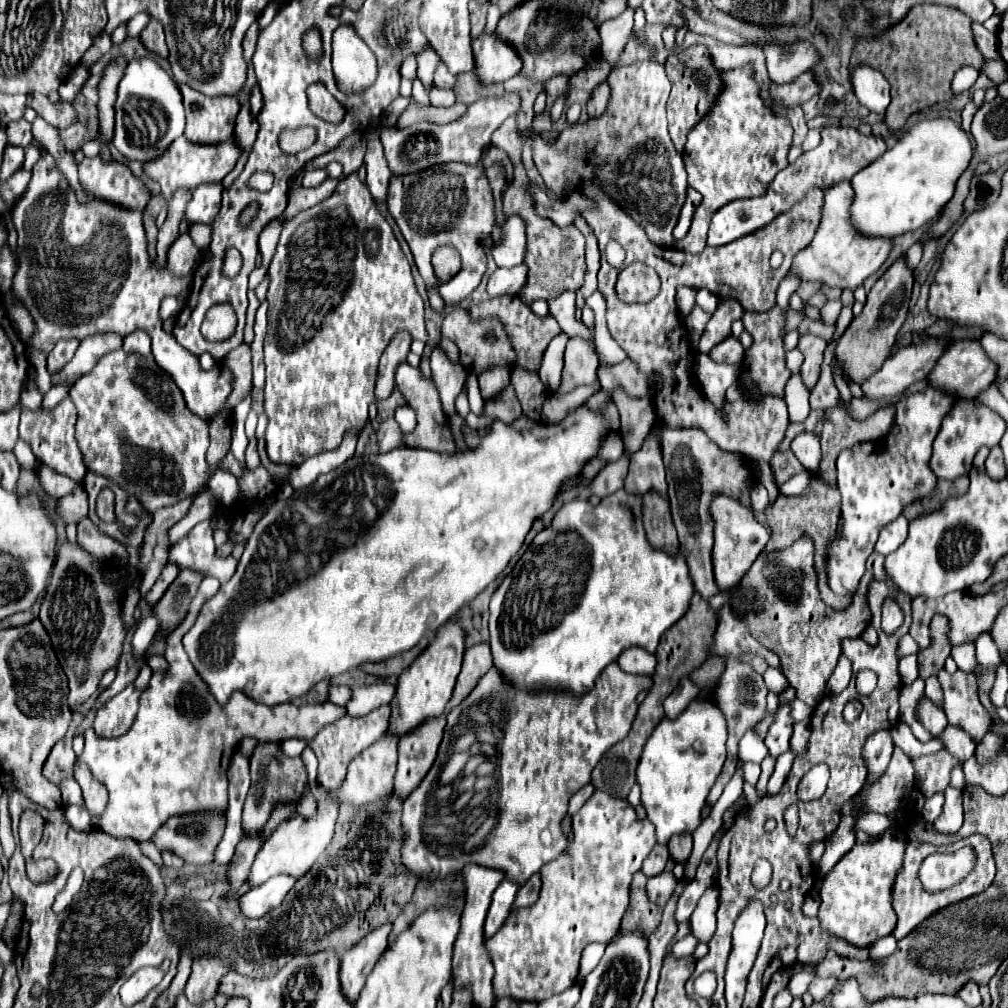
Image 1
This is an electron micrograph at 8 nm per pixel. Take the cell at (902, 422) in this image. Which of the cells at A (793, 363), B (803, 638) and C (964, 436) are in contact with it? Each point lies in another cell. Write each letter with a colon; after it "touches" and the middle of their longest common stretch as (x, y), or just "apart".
A: apart
B: touches (859, 581)
C: touches (935, 438)

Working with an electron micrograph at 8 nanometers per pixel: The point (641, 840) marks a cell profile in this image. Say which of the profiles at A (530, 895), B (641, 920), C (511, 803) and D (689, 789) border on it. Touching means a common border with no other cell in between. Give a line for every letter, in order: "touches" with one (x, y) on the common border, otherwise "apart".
A: touches (538, 894)
B: touches (628, 900)
C: touches (554, 859)
D: touches (654, 828)

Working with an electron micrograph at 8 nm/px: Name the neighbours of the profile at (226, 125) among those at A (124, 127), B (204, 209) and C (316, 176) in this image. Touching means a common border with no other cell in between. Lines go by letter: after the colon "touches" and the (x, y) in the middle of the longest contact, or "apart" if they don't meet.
A: touches (183, 107)
B: apart
C: apart

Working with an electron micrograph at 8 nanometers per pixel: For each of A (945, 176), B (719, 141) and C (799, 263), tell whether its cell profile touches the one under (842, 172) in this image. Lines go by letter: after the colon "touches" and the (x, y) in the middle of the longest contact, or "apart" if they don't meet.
A: touches (867, 165)
B: touches (742, 197)
C: touches (837, 183)

